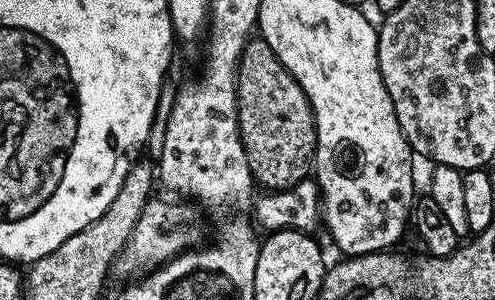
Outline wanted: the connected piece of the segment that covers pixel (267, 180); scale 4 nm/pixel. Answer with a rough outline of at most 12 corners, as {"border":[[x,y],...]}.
{"border":[[260,36],[238,61],[238,127],[263,191],[307,181],[298,81]]}

